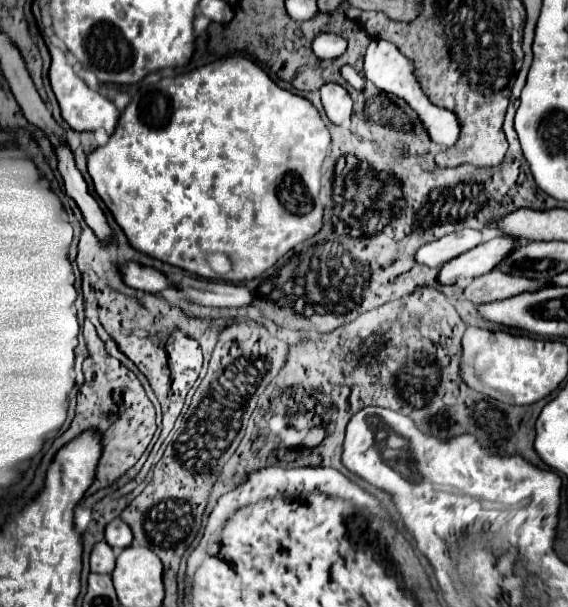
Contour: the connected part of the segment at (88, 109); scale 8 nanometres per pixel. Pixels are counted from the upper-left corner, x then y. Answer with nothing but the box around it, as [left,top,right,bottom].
[49,45,119,135]

